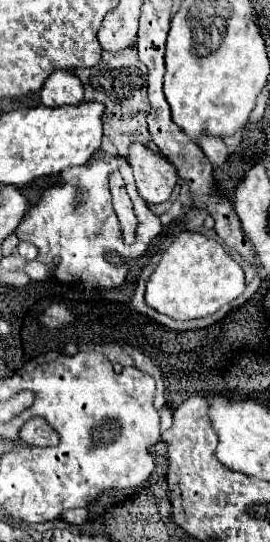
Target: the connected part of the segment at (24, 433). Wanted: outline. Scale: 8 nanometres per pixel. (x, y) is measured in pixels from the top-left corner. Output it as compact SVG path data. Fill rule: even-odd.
M41 417L27 419L25 425L19 431L19 443L21 445L35 445L35 447L49 447L59 443L59 435L47 427L47 423Z

